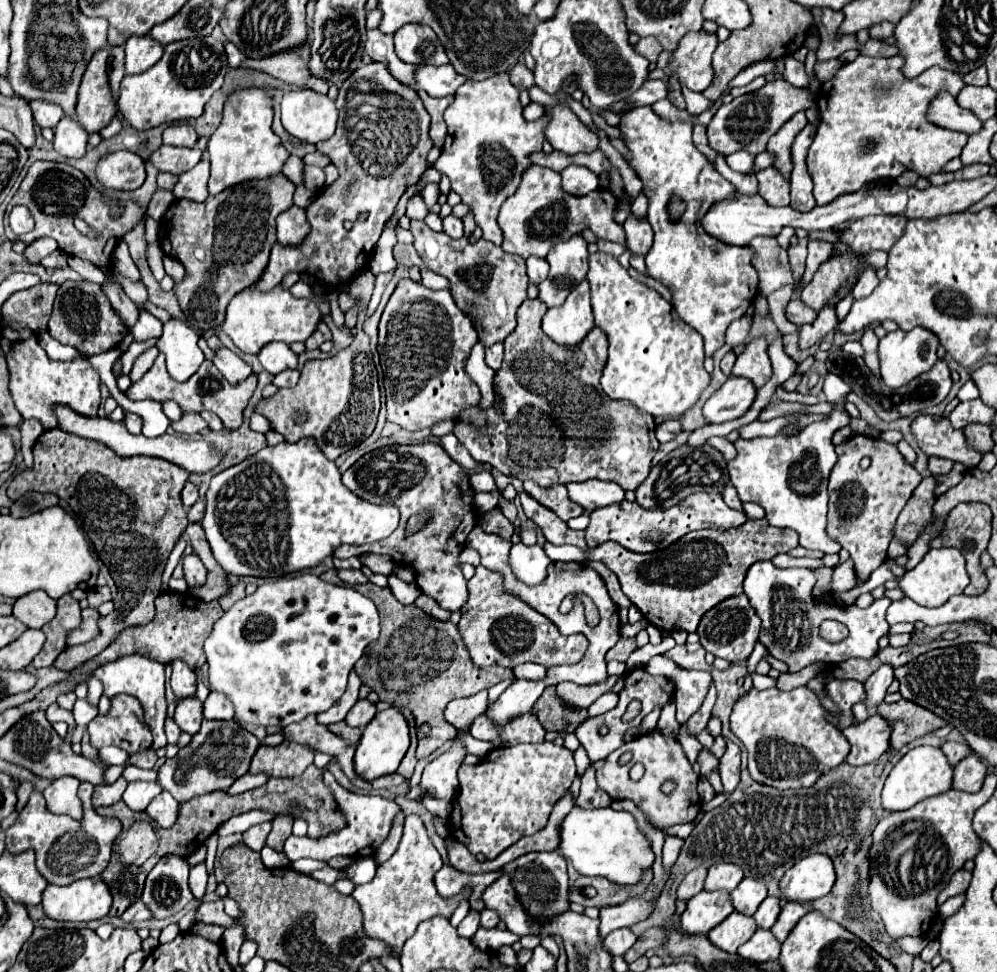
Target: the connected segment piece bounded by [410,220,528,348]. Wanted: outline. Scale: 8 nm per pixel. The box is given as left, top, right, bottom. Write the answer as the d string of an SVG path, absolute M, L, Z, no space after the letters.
M412 220L410 230L414 234L414 246L424 264L432 272L448 278L450 294L456 306L472 320L478 320L478 342L482 342L486 348L496 342L504 342L504 338L516 328L518 306L526 300L528 276L524 260L516 258L516 254L504 254L500 246L484 238L476 242L468 242L466 238L452 240L444 232L430 230L422 220Z

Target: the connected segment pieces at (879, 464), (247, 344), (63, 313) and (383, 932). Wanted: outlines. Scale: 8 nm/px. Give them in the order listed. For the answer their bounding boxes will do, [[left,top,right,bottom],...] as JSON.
[[828,434,922,580],[208,286,324,354],[48,280,130,356],[352,816,472,956]]

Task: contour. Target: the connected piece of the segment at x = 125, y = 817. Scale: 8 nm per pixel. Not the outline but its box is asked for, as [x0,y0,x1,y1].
[96,802,150,826]

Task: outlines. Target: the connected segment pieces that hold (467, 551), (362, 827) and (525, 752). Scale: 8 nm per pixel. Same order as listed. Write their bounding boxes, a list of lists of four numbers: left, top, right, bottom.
[[458,546,588,668],[284,772,400,862],[452,742,576,860]]

